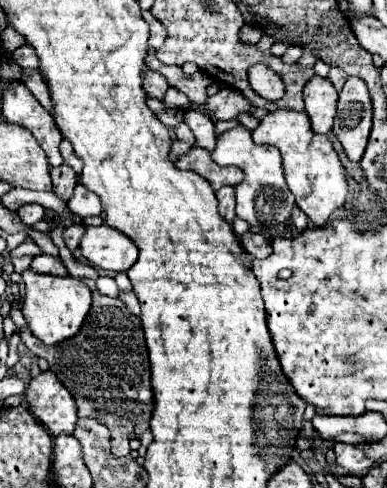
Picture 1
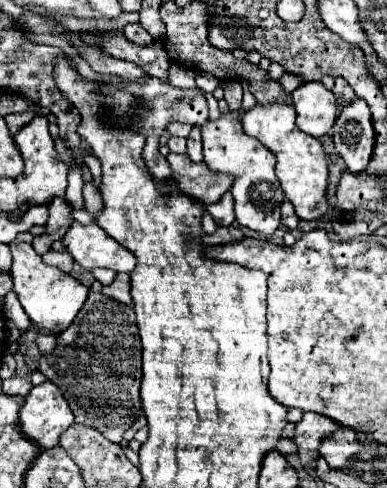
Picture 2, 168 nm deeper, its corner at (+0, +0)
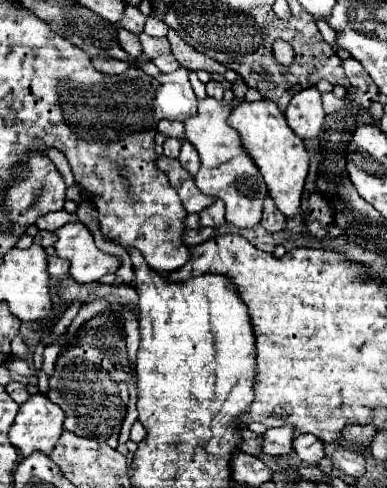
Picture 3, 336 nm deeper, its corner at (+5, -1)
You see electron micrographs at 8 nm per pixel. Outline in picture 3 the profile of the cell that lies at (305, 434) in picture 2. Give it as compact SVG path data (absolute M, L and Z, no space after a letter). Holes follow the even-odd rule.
M273 427L265 433L263 453L273 457L283 457L293 453L293 427Z

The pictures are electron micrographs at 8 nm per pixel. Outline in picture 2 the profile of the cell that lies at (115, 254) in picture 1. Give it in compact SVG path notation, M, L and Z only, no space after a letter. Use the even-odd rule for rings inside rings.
M74 222L62 244L86 270L110 268L114 272L132 272L136 266L134 254L110 238L98 224Z

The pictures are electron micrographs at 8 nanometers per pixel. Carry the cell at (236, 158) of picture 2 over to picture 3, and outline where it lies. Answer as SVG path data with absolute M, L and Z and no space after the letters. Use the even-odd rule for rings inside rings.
M213 97L199 101L199 113L185 121L185 139L193 143L193 147L201 157L201 169L195 175L197 187L205 195L215 195L225 201L229 223L251 229L261 223L263 201L269 195L269 191L265 187L265 181L261 179L257 165L247 155L239 133L227 123L227 117L233 111L237 101L239 99L233 99L231 103L221 103L221 101L215 101Z

